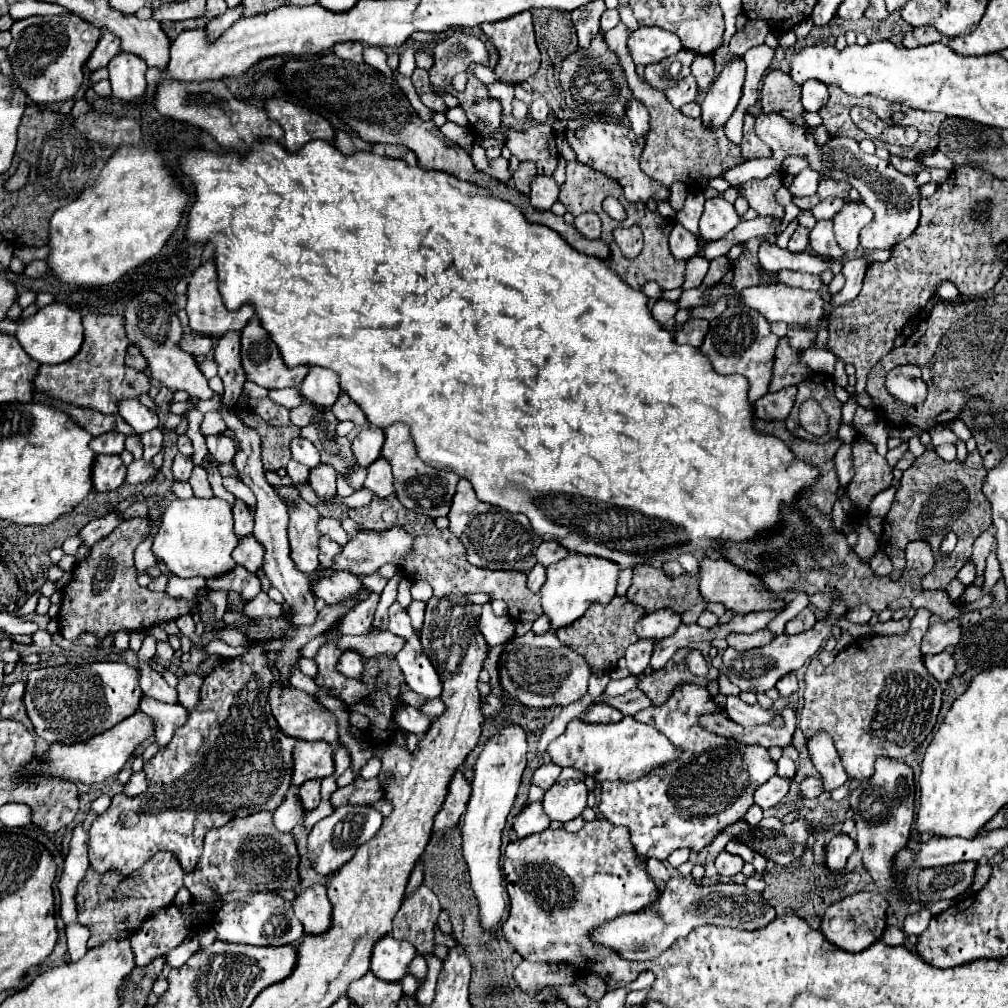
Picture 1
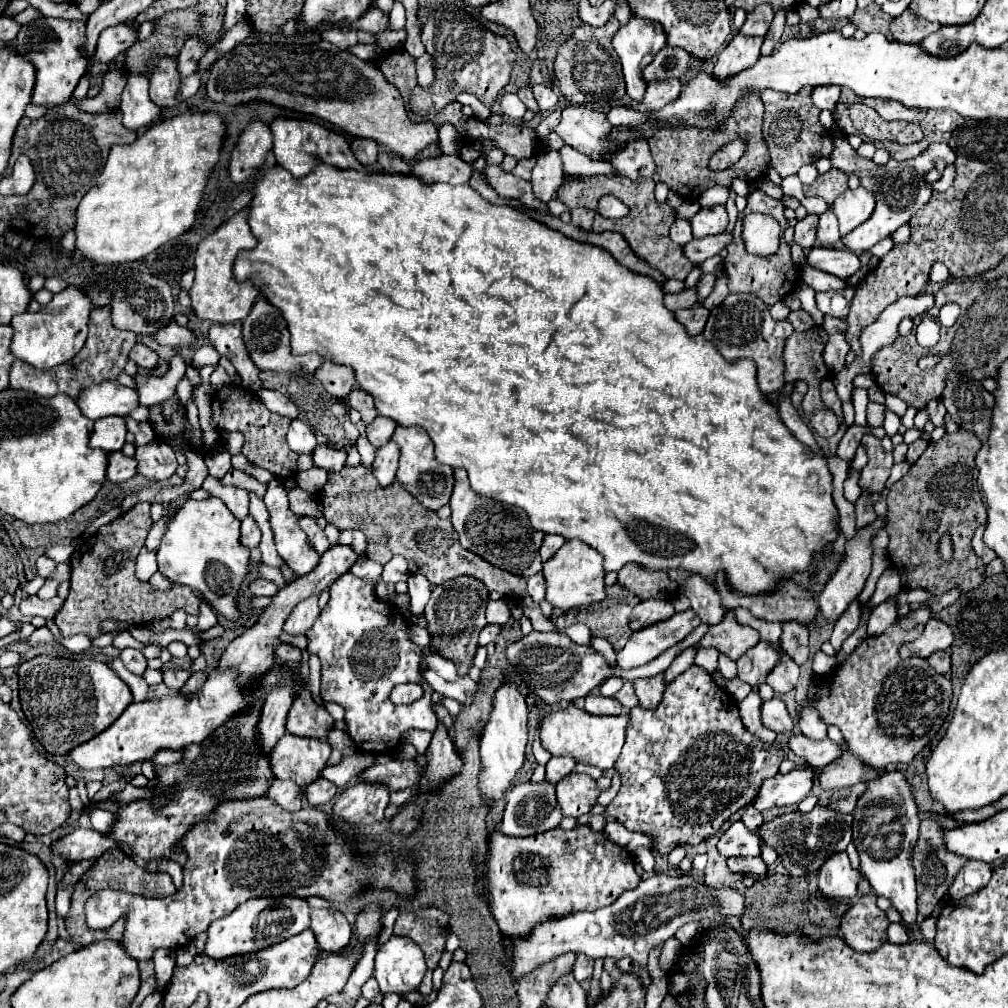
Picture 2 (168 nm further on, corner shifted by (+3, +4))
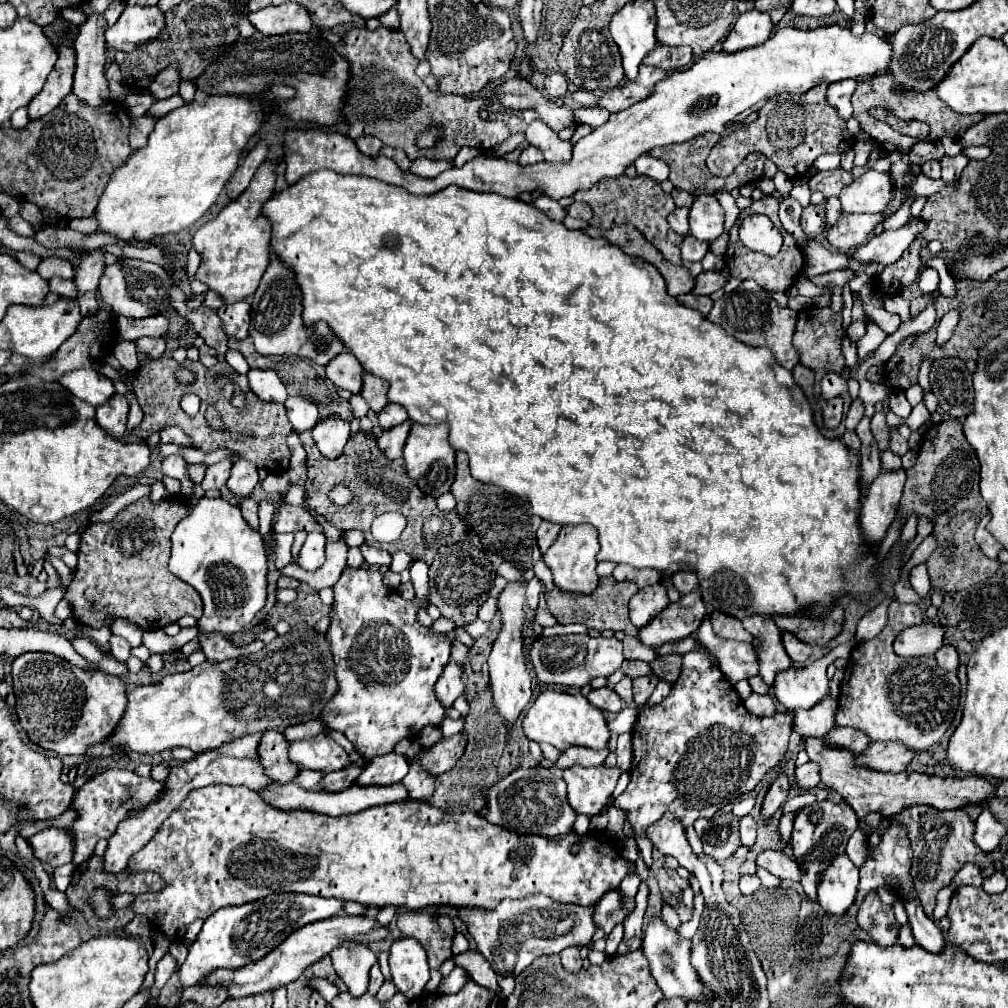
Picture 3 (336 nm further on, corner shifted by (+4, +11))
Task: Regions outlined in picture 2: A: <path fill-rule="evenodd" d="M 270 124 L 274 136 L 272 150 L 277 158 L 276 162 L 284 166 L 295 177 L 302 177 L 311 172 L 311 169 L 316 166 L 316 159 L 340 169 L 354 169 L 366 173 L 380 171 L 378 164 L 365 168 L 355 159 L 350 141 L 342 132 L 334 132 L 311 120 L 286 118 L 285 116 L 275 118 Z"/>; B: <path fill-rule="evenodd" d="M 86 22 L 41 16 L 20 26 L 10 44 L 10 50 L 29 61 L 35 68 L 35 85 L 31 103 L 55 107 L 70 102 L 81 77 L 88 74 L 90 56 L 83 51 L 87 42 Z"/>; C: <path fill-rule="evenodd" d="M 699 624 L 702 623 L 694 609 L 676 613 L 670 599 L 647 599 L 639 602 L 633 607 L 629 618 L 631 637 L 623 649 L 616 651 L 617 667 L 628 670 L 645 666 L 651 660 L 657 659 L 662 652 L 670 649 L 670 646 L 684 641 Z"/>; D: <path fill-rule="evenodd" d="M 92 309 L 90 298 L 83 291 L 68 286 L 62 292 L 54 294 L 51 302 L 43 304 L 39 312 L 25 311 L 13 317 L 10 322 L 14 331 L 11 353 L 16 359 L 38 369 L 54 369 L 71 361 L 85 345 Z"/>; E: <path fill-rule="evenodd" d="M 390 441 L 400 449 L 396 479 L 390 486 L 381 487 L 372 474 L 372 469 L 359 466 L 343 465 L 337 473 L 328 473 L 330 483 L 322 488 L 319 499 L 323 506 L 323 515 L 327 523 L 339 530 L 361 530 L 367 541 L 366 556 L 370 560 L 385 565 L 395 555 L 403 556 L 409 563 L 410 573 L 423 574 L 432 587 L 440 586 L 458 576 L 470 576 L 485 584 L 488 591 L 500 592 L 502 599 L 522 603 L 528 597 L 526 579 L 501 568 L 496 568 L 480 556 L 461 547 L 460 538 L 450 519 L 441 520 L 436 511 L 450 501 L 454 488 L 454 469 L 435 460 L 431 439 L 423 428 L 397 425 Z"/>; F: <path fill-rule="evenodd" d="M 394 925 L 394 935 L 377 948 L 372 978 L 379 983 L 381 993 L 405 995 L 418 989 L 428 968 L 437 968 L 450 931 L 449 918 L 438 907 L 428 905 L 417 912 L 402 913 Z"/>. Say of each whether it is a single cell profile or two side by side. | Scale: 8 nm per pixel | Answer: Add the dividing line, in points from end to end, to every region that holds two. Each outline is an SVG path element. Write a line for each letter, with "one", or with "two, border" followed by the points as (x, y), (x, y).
A: one
B: one
C: two, border (675, 613), (667, 619), (632, 631)
D: one
E: two, border (396, 478), (426, 509), (435, 511)
F: two, border (394, 935), (406, 935), (413, 941), (422, 952), (425, 964), (428, 967)

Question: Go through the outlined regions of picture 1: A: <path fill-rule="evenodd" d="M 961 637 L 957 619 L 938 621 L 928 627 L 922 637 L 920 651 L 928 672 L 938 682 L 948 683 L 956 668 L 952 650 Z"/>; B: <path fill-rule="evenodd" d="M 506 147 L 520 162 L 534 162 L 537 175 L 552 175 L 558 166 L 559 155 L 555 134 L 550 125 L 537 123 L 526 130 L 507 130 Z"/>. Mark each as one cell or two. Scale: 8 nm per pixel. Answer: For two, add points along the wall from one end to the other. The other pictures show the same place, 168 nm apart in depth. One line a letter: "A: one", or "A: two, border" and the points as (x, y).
A: two, border (951, 650), (937, 653), (923, 656)
B: one

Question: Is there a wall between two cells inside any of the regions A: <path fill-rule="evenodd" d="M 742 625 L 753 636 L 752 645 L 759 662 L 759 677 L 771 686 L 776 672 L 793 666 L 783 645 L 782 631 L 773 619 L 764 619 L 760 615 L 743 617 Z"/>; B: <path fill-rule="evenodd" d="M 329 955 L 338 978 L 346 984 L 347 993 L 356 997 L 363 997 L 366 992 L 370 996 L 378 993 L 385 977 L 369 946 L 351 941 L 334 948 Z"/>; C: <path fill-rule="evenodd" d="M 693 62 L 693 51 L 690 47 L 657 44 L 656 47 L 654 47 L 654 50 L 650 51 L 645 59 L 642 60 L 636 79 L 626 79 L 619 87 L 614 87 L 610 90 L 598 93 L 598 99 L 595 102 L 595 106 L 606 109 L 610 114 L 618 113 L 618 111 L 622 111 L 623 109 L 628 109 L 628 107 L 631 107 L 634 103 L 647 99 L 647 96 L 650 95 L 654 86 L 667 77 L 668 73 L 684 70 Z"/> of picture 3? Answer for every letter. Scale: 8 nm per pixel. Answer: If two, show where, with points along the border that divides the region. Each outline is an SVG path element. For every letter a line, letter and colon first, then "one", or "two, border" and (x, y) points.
A: one
B: two, border (375, 964), (368, 972), (367, 991)
C: two, border (642, 64), (657, 66), (667, 73)

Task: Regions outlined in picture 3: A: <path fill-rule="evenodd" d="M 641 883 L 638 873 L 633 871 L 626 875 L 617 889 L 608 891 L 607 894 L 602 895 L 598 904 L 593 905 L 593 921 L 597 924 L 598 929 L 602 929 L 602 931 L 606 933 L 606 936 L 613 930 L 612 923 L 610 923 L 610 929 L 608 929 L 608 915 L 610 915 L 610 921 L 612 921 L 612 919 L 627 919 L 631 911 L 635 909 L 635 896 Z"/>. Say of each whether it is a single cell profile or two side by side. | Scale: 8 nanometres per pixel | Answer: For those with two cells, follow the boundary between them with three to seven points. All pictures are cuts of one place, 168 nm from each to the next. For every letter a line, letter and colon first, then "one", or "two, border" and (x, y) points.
A: two, border (618, 887), (622, 896), (623, 906), (630, 912)

